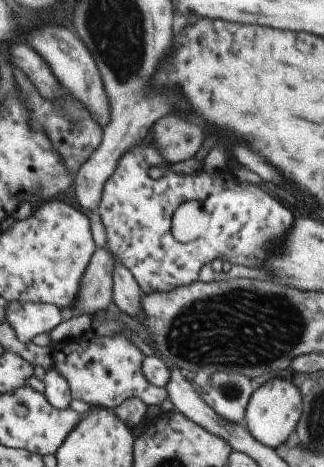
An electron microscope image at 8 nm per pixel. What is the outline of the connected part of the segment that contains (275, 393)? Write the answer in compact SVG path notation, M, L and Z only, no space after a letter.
M272 378L254 391L246 408L245 426L258 440L276 449L286 443L302 416L302 391L289 379Z

